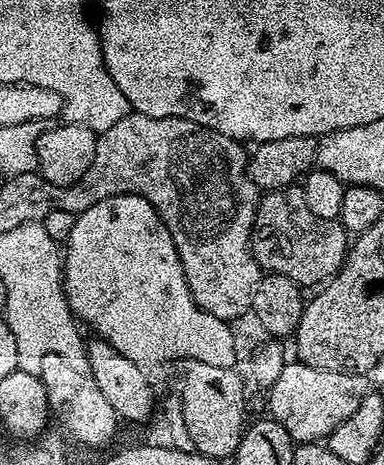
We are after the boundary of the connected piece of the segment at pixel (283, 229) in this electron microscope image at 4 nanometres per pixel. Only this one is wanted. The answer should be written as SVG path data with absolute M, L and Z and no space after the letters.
M301 186L267 191L259 198L250 234L250 251L263 272L288 277L303 289L317 288L337 275L345 264L347 250L346 228L337 219L321 219L311 213Z

